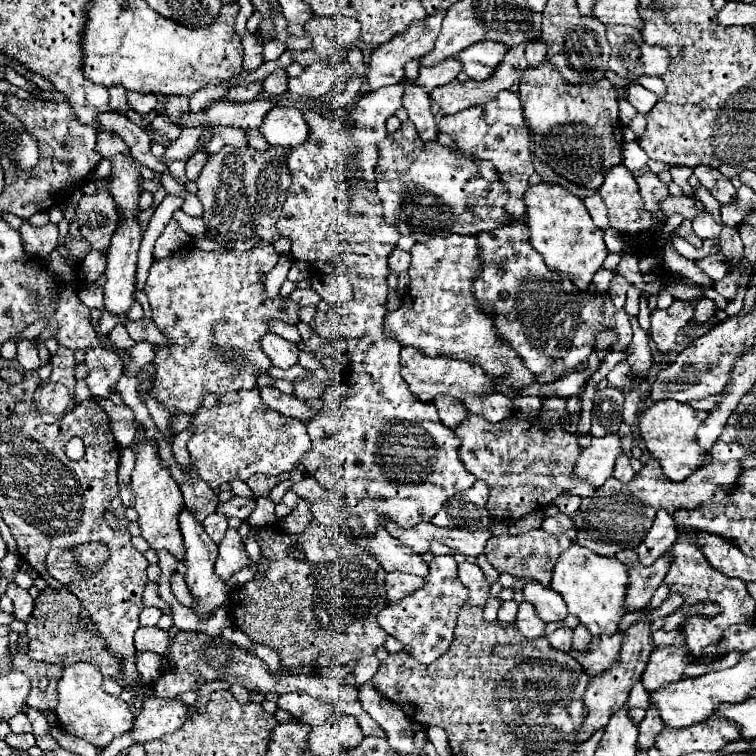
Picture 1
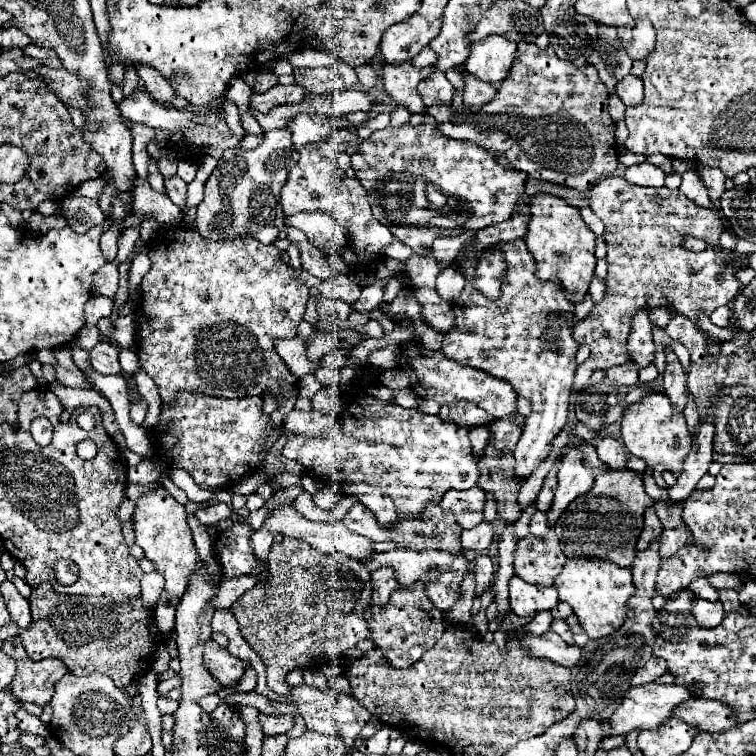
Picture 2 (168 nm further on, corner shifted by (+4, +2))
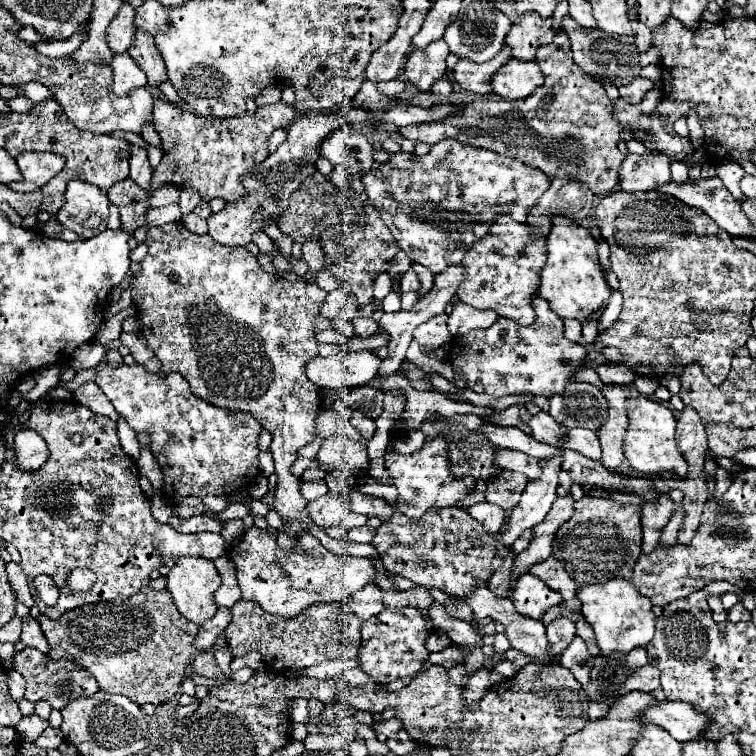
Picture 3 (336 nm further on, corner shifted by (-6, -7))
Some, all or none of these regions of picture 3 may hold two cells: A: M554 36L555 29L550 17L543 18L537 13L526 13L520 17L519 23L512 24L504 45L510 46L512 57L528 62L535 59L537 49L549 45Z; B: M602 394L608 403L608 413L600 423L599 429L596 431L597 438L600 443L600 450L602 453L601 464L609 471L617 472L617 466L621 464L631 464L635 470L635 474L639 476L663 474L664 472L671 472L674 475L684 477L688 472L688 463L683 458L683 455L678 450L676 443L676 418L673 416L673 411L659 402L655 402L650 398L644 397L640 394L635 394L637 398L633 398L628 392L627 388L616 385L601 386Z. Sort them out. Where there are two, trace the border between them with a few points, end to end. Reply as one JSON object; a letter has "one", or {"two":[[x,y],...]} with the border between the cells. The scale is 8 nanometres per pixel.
{"A":"one","B":{"two":[[629,395],[624,401],[627,425],[622,438],[622,452],[625,461]]}}

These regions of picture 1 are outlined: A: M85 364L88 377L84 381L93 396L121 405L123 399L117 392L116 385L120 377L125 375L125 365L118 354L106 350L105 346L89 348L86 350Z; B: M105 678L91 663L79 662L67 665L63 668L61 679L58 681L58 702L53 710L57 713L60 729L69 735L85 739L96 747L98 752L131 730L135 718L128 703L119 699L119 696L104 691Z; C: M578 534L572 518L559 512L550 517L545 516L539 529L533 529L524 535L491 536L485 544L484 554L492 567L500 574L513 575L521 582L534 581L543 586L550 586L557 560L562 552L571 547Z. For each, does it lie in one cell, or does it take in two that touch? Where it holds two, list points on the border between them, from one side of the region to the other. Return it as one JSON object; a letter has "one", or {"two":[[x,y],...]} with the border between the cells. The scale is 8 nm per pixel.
{"A":"one","B":"one","C":{"two":[[540,528],[553,534],[564,533],[572,541]]}}

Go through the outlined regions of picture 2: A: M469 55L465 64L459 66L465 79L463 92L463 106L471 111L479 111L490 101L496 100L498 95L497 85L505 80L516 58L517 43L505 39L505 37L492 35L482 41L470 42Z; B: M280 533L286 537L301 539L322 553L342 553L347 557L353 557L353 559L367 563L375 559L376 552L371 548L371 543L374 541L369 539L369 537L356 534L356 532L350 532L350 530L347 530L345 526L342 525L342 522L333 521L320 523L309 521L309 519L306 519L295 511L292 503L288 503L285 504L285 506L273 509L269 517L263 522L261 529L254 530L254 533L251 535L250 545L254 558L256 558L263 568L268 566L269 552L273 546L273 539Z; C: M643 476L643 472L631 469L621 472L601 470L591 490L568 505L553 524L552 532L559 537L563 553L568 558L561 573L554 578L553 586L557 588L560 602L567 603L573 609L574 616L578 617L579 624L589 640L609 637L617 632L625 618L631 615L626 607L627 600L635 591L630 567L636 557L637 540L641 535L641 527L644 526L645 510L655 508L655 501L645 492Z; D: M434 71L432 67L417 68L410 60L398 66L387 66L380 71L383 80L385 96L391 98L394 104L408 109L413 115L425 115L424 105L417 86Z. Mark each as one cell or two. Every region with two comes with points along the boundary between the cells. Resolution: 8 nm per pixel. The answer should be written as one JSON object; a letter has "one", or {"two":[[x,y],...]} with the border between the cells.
{"A":{"two":[[461,67],[477,79],[496,85]]},"B":"one","C":{"two":[[568,558],[580,556],[603,558],[629,568]]},"D":"one"}

